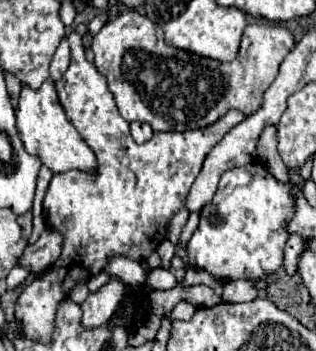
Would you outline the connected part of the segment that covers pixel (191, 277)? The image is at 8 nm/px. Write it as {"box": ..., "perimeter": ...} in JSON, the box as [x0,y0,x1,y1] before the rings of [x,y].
{"box":[182,268,222,288],"perimeter":[[[188,268],[186,270],[186,276],[184,276],[184,280],[182,280],[182,286],[196,286],[196,284],[206,284],[206,286],[210,286],[210,288],[220,288],[220,282],[222,280],[218,280],[218,278],[212,278],[208,272],[204,272],[204,270],[196,270],[196,268]]]}

